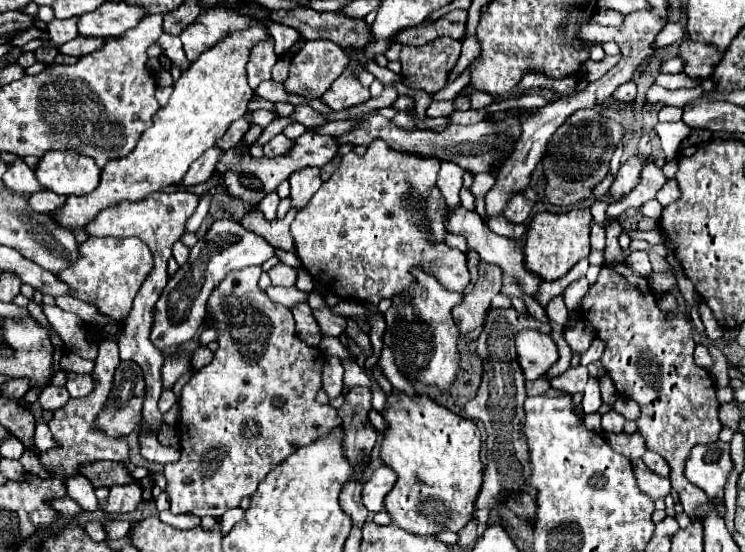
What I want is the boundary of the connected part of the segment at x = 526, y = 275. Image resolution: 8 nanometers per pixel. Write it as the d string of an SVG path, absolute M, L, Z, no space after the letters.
M461 205L457 207L447 207L447 223L445 223L445 231L447 233L457 233L457 235L463 235L467 239L467 247L471 251L477 251L481 261L485 263L491 263L491 265L497 265L503 269L503 295L507 297L519 297L523 299L525 295L531 295L535 297L537 295L537 289L539 289L539 283L541 279L535 279L529 271L525 271L525 263L523 263L523 239L521 241L511 241L507 237L501 237L501 235L495 235L493 231L489 231L489 227L483 223L483 219L475 213L475 211L469 211L469 209L463 209Z

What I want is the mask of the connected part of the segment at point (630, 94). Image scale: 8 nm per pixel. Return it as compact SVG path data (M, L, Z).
M633 81L623 83L623 85L615 91L613 97L617 97L617 99L623 101L623 103L633 103L635 97L637 97L637 87L635 87L635 83L633 83Z

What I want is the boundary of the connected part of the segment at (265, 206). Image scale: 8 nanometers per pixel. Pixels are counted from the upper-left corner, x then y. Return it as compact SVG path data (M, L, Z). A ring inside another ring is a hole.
M273 193L273 195L269 195L269 197L265 197L265 199L261 201L259 211L263 213L263 217L265 217L267 221L273 221L273 219L275 219L275 211L277 211L279 201L281 201L281 199L279 199L277 193Z

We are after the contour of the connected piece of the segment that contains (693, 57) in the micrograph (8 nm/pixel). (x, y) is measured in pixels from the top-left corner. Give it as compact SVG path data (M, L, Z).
M685 41L681 43L681 57L685 59L685 75L689 77L711 77L715 63L721 61L725 51L719 51L711 43Z

